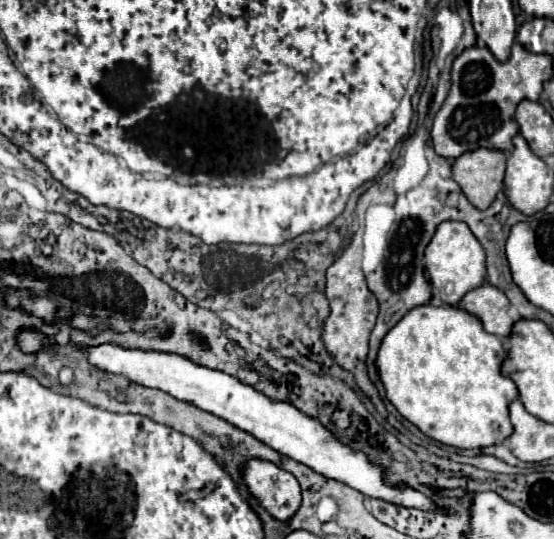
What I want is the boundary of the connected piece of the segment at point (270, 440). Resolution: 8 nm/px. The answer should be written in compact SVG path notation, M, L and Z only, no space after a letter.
M103 343L103 345L89 345L83 347L83 351L89 357L89 363L95 365L101 371L123 375L129 381L145 387L153 387L159 391L165 391L173 395L175 399L181 399L185 403L191 403L207 413L213 413L217 417L223 417L225 421L237 425L239 429L255 435L281 455L287 455L299 463L309 465L317 473L323 473L325 477L337 479L363 495L377 497L389 503L405 505L405 507L417 507L417 509L437 509L429 497L425 497L419 491L413 489L395 489L385 485L381 467L371 465L363 453L355 453L351 447L339 443L317 419L303 415L299 409L295 409L291 403L277 403L265 397L263 393L255 391L249 385L239 383L235 377L225 375L221 371L213 371L207 367L201 367L193 363L191 359L185 359L177 353L161 353L161 351L141 351L141 349L127 349L115 343Z

